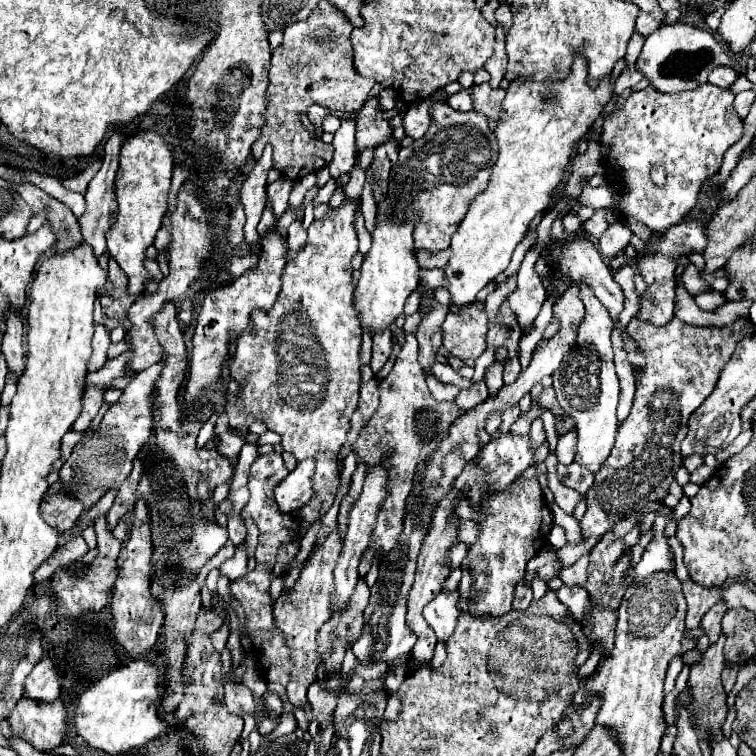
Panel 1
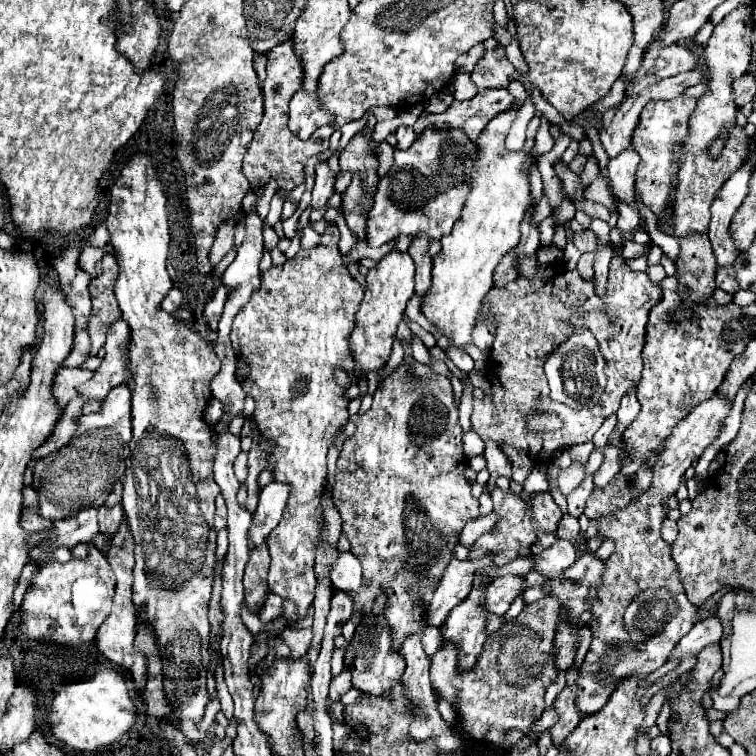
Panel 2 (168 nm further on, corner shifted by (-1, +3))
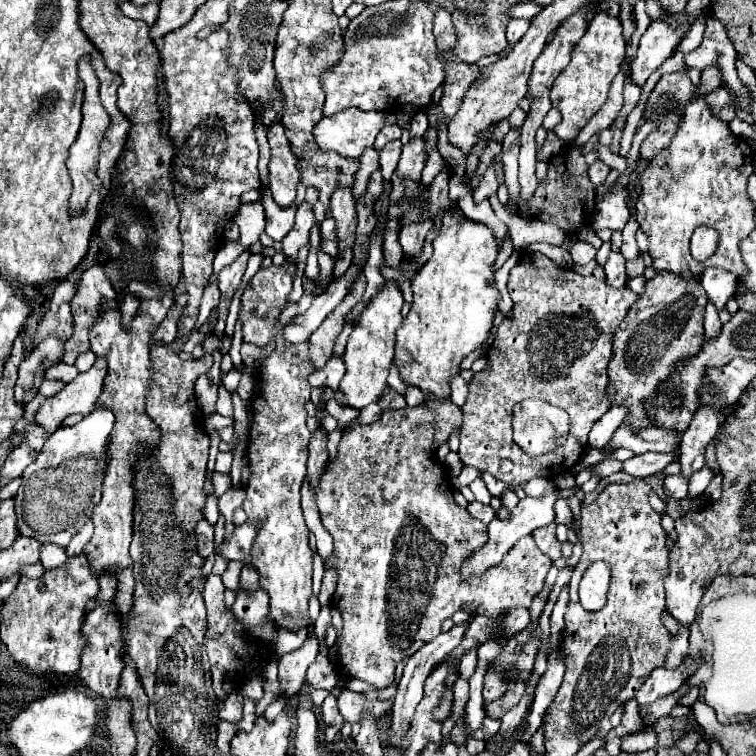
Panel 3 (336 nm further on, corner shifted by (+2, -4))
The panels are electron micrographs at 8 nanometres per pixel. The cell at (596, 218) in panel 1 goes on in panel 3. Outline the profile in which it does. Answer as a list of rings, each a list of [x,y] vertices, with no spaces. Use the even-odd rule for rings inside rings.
[[[497,194],[489,196],[489,204],[491,204],[495,216],[507,226],[515,250],[525,250],[527,244],[531,244],[531,242],[549,242],[553,246],[561,246],[563,244],[565,232],[559,230],[557,226],[545,224],[545,222],[541,222],[537,218],[535,220],[519,218],[509,206],[499,204]]]

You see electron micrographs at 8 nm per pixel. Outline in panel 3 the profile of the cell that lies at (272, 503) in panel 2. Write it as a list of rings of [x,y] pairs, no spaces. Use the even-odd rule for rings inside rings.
[[[245,522],[233,530],[231,538],[223,538],[221,546],[215,546],[215,554],[227,560],[247,562],[253,538],[255,538],[255,524]]]

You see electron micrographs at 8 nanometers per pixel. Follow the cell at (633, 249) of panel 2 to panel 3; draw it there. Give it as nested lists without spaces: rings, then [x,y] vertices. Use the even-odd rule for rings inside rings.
[[[611,252],[605,264],[605,278],[607,278],[607,284],[611,284],[613,288],[625,286],[627,274],[625,274],[625,258],[621,252]]]

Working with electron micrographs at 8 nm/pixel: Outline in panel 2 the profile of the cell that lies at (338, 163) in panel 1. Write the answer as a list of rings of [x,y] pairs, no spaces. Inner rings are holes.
[[[328,159],[320,161],[316,165],[316,185],[314,185],[314,191],[312,191],[312,207],[314,209],[326,205],[328,197],[334,193],[334,183],[336,183],[336,175],[332,173]]]

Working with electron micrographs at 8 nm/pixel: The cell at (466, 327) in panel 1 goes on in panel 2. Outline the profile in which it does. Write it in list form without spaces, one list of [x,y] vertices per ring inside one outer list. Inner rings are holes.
[[[614,253],[610,261],[606,297],[598,297],[594,293],[594,285],[582,285],[582,281],[578,281],[578,271],[570,271],[562,263],[540,265],[534,279],[528,281],[524,277],[518,277],[502,289],[492,289],[486,295],[488,313],[482,313],[482,321],[496,319],[494,345],[488,363],[492,399],[490,395],[486,395],[484,401],[474,403],[472,429],[484,441],[506,441],[516,449],[528,451],[530,459],[536,463],[550,461],[560,447],[572,447],[592,441],[604,419],[616,413],[616,409],[620,407],[620,399],[626,389],[630,389],[632,383],[640,381],[648,313],[660,301],[662,289],[652,285],[646,273],[630,271],[620,253]],[[582,329],[594,329],[594,335],[598,337],[602,355],[608,363],[608,383],[606,393],[600,397],[596,407],[572,409],[548,397],[542,365],[546,361],[546,355],[556,349],[556,345],[560,345],[574,333],[582,333]],[[536,399],[542,401],[536,403]],[[490,401],[494,403],[494,407],[490,405]],[[536,409],[558,413],[564,423],[562,429],[546,433],[530,431],[526,425],[526,415],[534,415]]]

